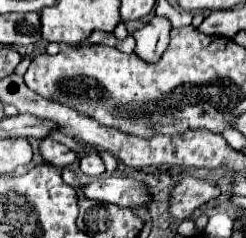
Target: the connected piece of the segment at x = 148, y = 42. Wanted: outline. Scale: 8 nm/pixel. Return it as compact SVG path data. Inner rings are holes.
M153 17L147 27L133 33L135 55L147 63L157 63L169 45L171 23L165 17Z

